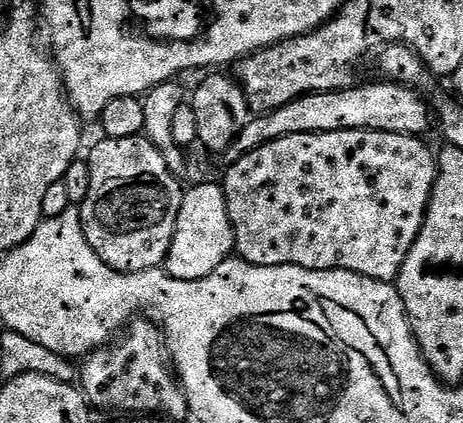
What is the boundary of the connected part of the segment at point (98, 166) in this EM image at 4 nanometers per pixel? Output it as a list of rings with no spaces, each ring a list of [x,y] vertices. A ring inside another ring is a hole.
[[[138,137],[136,139],[102,138],[100,142],[101,143],[95,144],[93,152],[91,152],[90,155],[87,155],[91,187],[87,192],[87,199],[79,206],[83,233],[87,237],[91,249],[111,269],[132,273],[134,271],[152,271],[160,268],[162,264],[164,264],[167,253],[171,249],[171,237],[175,237],[175,221],[179,217],[179,209],[181,208],[181,200],[183,198],[183,186],[181,187],[182,180],[178,178],[178,176],[173,175],[171,169],[167,169],[167,161],[163,161],[159,149],[155,149],[155,145],[151,145],[148,139],[144,137]]]

